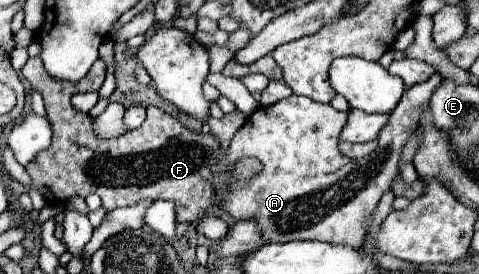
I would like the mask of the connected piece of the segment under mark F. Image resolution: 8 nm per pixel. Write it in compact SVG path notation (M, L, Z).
M28 59L22 67L24 79L28 79L30 85L36 85L36 89L42 93L48 117L54 117L52 145L28 165L28 173L42 197L52 203L60 203L74 195L86 197L96 193L106 211L130 207L144 199L164 199L176 205L176 219L188 223L198 221L212 207L222 209L224 195L214 189L212 177L214 165L224 159L226 149L216 143L212 133L190 131L162 109L148 107L142 127L128 131L124 137L98 139L94 135L92 119L78 113L70 105L70 97L90 89L100 89L104 83L104 73L106 63L102 59L98 59L90 67L88 75L76 83L50 77L42 65L42 59Z

